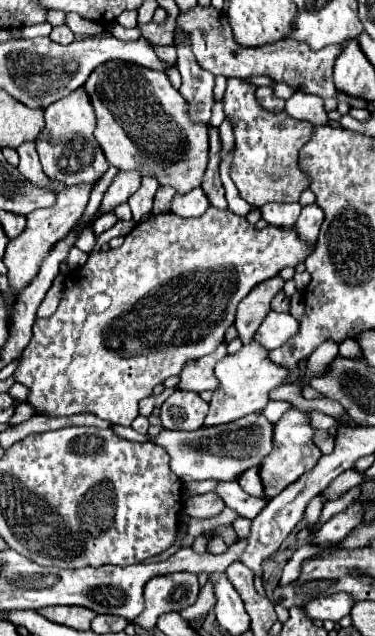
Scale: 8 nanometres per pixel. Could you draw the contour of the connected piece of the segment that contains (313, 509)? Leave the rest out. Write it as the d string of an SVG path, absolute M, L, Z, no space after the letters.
M317 495L317 497L315 497L315 499L313 499L309 505L307 505L307 511L305 511L305 515L303 515L303 517L305 517L307 521L315 523L315 521L319 519L319 515L321 515L323 503L325 503L325 501L323 501L323 497L319 497L319 495Z

